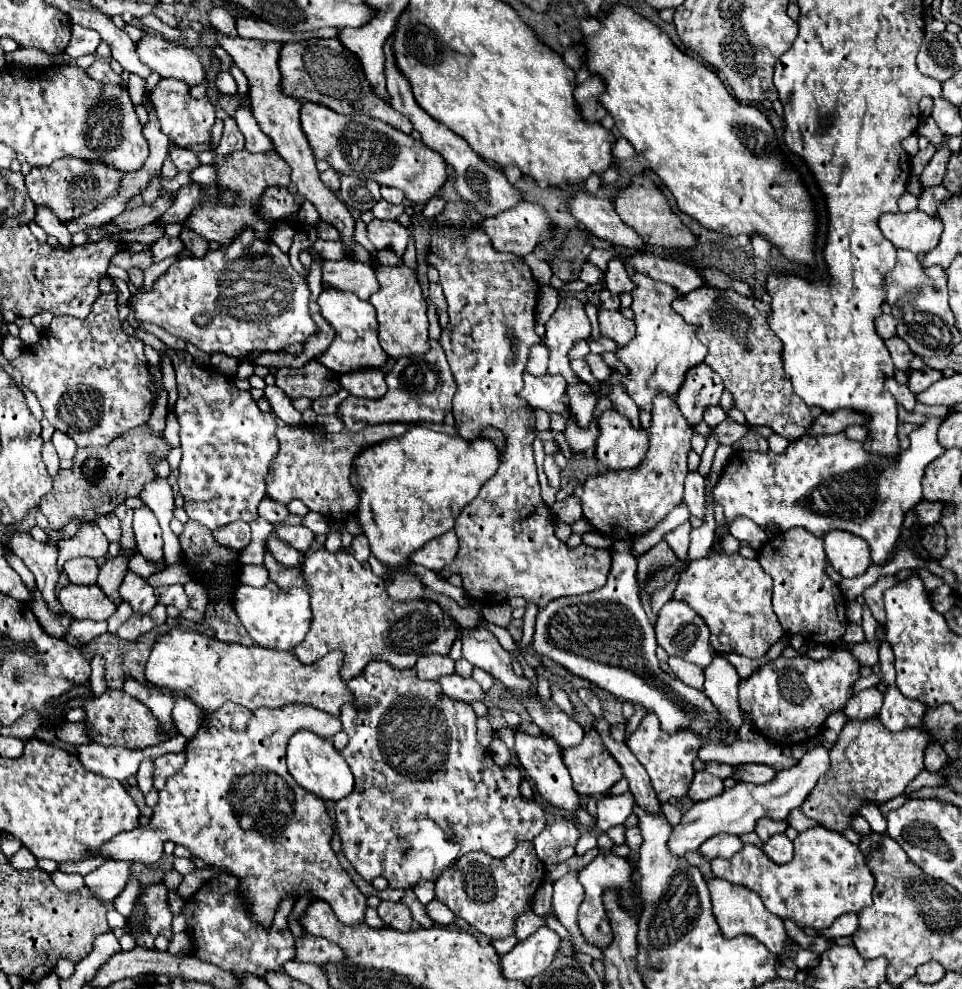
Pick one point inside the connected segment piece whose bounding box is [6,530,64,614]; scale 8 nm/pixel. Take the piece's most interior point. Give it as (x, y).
(40, 557)

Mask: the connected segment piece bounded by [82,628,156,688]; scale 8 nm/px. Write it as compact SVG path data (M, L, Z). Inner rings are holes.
M156 628L146 632L146 636L140 636L140 640L134 642L126 642L122 638L118 638L116 634L102 634L94 640L88 642L88 646L84 646L84 654L88 658L94 658L96 654L106 658L106 682L108 688L122 688L122 684L132 676L132 680L152 686L156 688L152 682L146 680L144 670L146 670L146 662L150 656L150 650L154 646L156 640ZM120 672L124 676L120 676Z

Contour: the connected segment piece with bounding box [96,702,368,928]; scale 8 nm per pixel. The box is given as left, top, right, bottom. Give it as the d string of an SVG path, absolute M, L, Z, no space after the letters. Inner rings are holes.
M226 702L220 710L206 714L196 736L186 744L186 764L180 772L170 776L166 786L160 790L160 800L154 806L150 824L114 836L112 844L104 844L104 848L100 848L96 854L110 856L114 860L154 864L162 856L162 844L172 840L174 844L188 848L192 860L204 860L208 866L236 876L240 906L256 924L264 928L272 928L282 900L290 894L294 898L310 896L330 902L340 922L364 922L368 908L366 896L338 864L336 854L328 846L334 826L324 802L316 794L300 788L286 770L286 744L298 730L312 730L322 738L330 738L342 730L342 724L338 718L304 704L290 704L282 710L248 710L240 704Z

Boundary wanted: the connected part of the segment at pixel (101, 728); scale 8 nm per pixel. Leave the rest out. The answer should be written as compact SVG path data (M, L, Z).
M106 690L102 696L94 696L90 702L86 702L82 708L86 710L86 722L92 728L92 738L98 744L142 750L146 746L154 746L166 740L166 736L158 730L152 712L142 702L138 702L136 698L122 690Z

